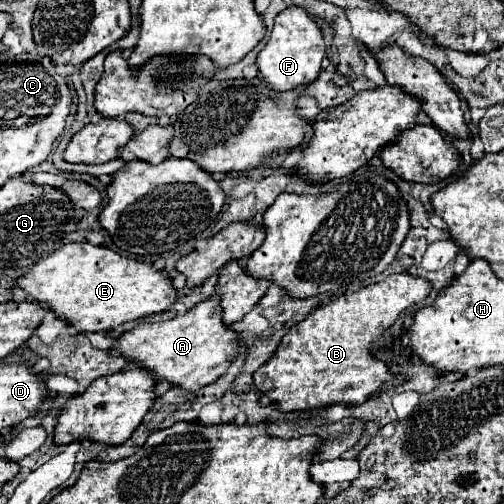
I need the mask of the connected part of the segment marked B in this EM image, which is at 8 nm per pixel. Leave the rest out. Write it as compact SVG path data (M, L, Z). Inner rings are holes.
M393 273L387 279L367 285L359 289L357 293L345 293L329 303L323 303L315 311L311 311L297 327L291 327L287 335L281 339L273 359L269 359L263 367L253 373L255 387L265 393L273 403L281 407L281 411L299 411L299 409L315 409L323 405L335 405L335 403L349 403L349 405L361 405L367 399L381 395L389 389L401 387L409 381L403 373L391 373L389 365L385 361L379 361L371 353L371 343L383 337L383 333L393 325L393 321L409 307L419 301L423 301L431 291L431 281L423 277L415 277L409 273Z

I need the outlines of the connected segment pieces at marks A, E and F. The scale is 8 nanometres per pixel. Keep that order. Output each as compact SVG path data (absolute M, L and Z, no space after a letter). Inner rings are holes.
M209 297L189 309L185 315L173 317L161 323L139 323L119 337L113 353L131 357L133 361L147 367L157 381L171 381L189 391L215 383L239 357L241 337L239 333L223 323L223 309L219 297Z
M87 241L67 243L47 259L41 259L17 281L17 287L25 289L33 299L45 303L57 315L65 317L69 323L73 323L73 327L77 327L79 333L109 331L127 321L135 321L153 313L167 311L177 299L177 289L173 287L173 281L163 271L155 269L149 263L123 257L103 245L91 245Z
M293 5L275 17L271 37L257 55L257 67L271 89L289 91L289 89L305 87L313 83L321 71L323 59L325 59L323 31L319 29L315 19L303 7Z

